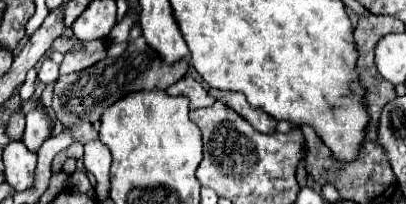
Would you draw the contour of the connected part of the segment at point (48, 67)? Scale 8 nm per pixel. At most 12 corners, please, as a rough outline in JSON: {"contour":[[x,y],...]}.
{"contour":[[46,59],[38,69],[38,79],[44,85],[56,81],[58,65]]}

